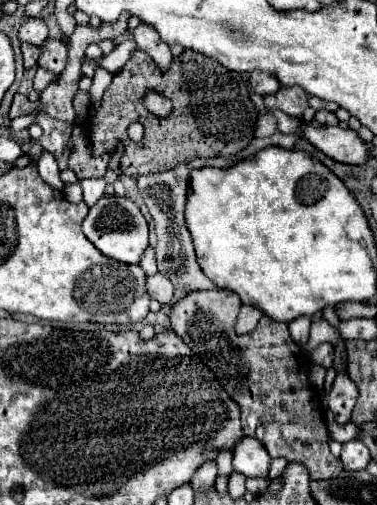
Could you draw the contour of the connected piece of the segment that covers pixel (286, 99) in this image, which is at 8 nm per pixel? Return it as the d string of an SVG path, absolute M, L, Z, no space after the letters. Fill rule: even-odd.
M292 86L292 88L280 88L278 92L264 96L264 104L266 108L274 110L282 110L288 116L300 118L302 112L308 108L308 94L300 88L300 86Z

